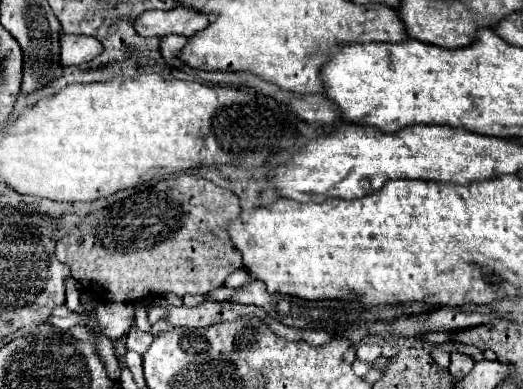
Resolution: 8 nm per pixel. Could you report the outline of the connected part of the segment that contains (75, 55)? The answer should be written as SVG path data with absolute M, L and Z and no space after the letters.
M74 34L60 36L60 64L62 66L90 62L100 52L102 52L102 44L96 38L74 36Z

